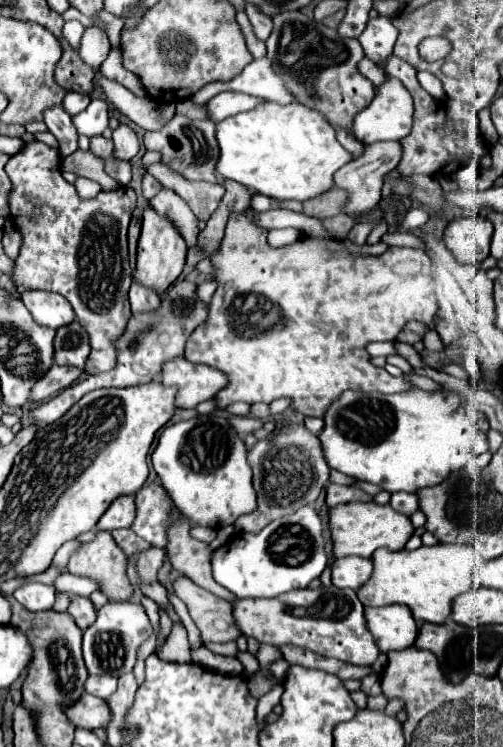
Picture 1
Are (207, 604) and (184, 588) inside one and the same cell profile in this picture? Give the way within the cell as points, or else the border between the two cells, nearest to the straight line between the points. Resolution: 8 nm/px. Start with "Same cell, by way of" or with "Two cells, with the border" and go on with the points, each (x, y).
Same cell, by way of (196, 600)

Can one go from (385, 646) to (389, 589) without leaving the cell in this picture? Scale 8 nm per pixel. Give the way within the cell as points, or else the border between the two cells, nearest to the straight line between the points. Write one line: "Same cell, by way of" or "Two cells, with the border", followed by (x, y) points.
Two cells, with the border (364, 607), (383, 607), (395, 604), (405, 605), (411, 611), (413, 618), (420, 624)

